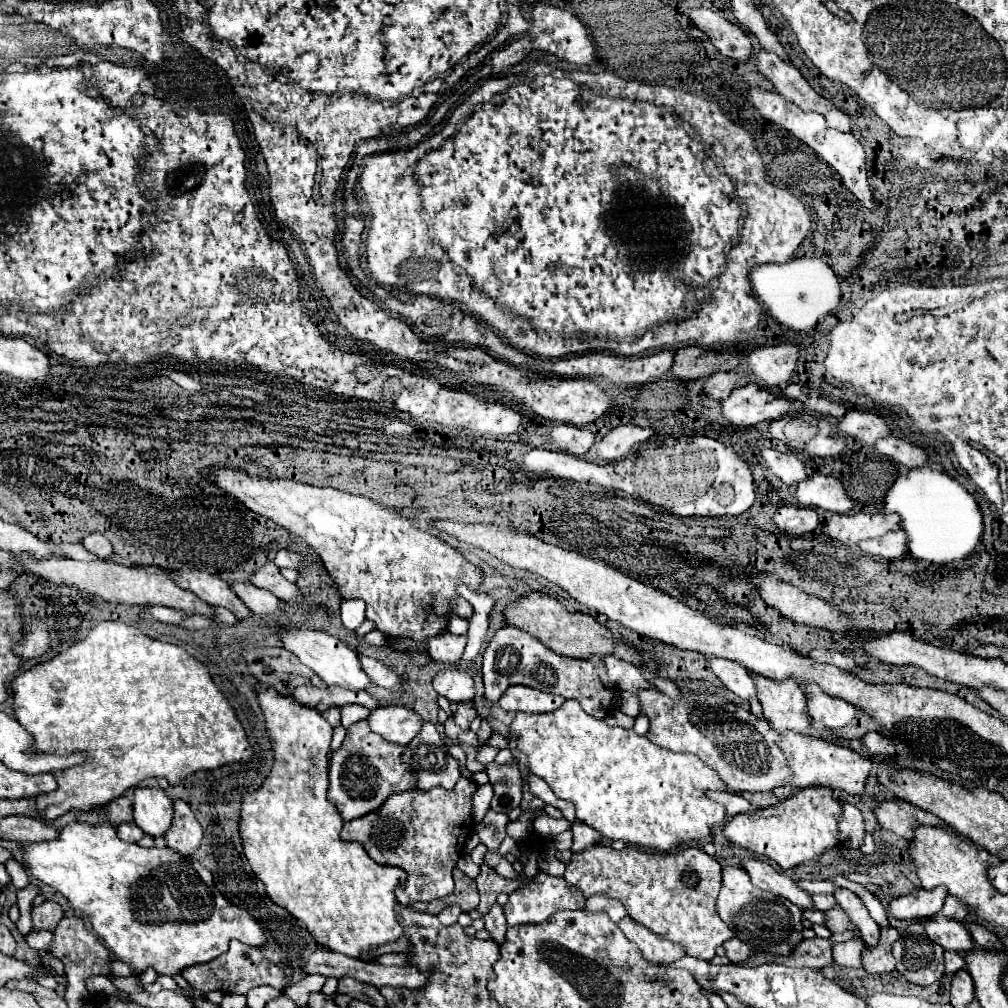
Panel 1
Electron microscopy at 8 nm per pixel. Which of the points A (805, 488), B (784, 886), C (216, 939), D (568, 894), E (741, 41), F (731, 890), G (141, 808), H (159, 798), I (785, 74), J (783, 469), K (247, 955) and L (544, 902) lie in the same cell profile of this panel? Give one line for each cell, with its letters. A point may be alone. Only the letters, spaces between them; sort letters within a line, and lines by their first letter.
A
B
C
D L
E
F
G H
I
J
K

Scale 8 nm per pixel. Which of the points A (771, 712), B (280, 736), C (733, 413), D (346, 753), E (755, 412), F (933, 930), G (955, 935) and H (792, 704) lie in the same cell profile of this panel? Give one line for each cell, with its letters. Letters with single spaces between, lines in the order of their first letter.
A H
B
C E
D
F G

